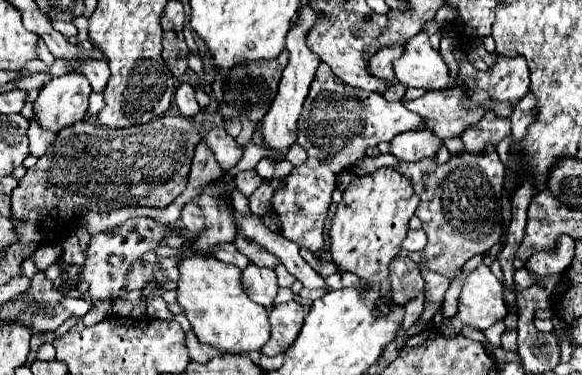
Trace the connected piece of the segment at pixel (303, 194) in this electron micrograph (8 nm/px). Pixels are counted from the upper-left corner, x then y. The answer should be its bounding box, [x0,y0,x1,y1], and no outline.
[274,63,422,255]

